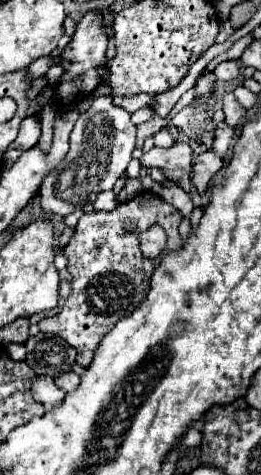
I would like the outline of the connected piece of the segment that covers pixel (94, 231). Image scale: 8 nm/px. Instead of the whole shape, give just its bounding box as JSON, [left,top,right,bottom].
[39,192,183,366]

